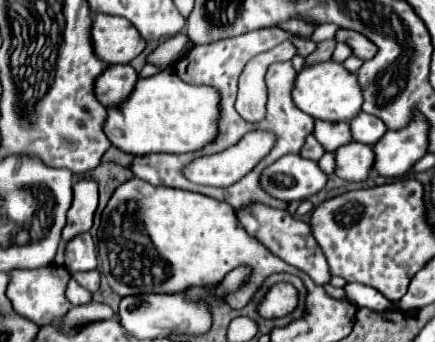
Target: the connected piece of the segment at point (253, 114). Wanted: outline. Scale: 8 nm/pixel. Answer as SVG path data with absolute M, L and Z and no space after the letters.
M290 42L278 44L274 50L262 52L254 56L246 64L239 78L238 93L235 108L246 120L262 120L266 115L267 87L265 83L266 70L272 62L292 60L296 48Z

